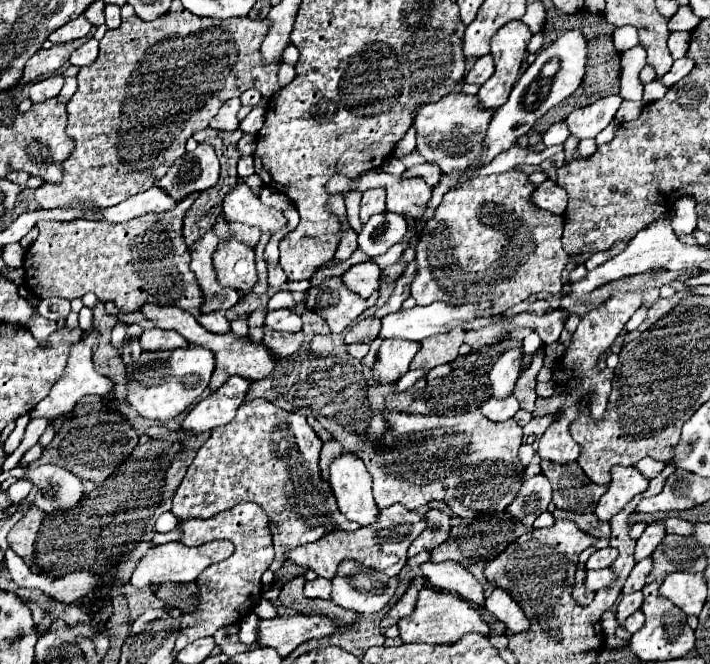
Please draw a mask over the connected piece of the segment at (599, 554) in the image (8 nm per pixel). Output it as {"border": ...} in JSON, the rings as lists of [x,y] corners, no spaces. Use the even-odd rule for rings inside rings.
{"border":[[[612,547],[598,549],[596,553],[590,555],[590,559],[586,563],[586,569],[606,569],[614,563],[616,557],[618,557],[618,549],[612,549]]]}

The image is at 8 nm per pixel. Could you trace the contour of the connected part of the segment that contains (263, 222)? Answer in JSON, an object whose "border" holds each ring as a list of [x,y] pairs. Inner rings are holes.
{"border":[[[238,179],[236,187],[224,197],[222,211],[226,221],[242,221],[260,227],[262,233],[278,233],[286,227],[286,217],[274,207],[262,205],[258,195],[242,179]]]}

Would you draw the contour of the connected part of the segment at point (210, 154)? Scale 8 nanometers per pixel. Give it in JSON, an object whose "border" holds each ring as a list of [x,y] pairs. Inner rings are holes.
{"border":[[[202,143],[192,153],[184,153],[170,171],[154,185],[166,191],[174,201],[182,201],[192,193],[202,193],[216,185],[220,177],[220,161],[216,151]]]}

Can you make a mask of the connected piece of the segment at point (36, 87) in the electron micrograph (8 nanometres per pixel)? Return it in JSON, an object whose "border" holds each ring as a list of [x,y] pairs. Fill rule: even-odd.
{"border":[[[52,75],[44,81],[38,81],[30,87],[30,101],[32,103],[40,103],[40,101],[48,101],[52,97],[56,97],[60,93],[64,85],[64,77],[62,75]]]}

